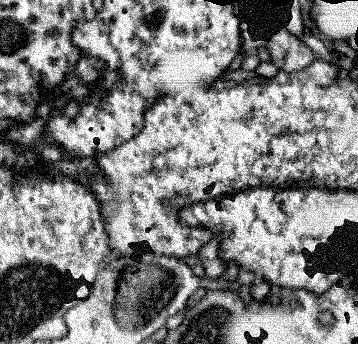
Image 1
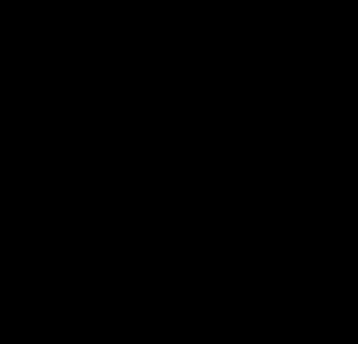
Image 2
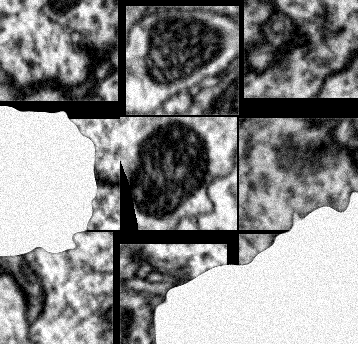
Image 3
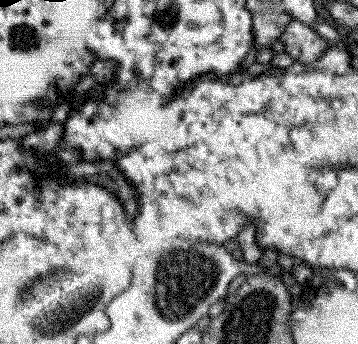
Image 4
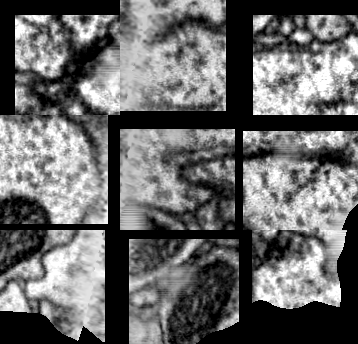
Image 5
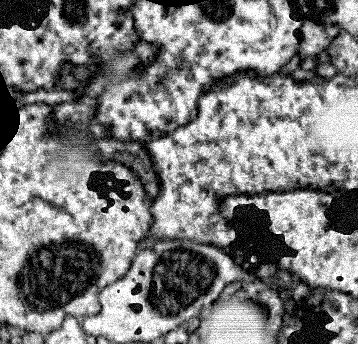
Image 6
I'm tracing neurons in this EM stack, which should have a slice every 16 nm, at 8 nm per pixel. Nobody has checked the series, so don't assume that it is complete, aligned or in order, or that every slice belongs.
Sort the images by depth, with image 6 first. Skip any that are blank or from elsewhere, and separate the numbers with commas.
6, 4, 1, 5, 3

